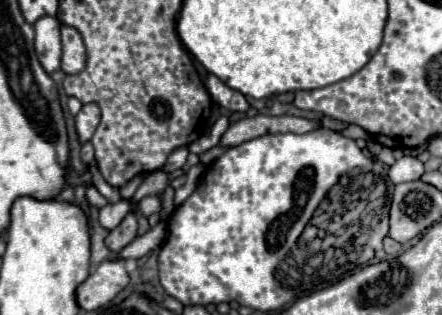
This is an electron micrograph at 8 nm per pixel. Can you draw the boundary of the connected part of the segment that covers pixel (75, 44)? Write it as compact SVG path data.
M61 26L61 42L63 42L61 70L65 74L79 74L85 68L85 60L87 60L81 34L75 28Z

